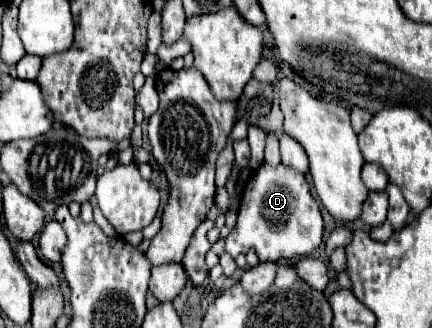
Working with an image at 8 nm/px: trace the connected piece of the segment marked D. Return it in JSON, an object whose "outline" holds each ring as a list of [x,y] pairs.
{"outline":[[[263,163],[255,171],[255,179],[251,177],[243,189],[237,229],[225,239],[225,251],[231,257],[237,257],[239,253],[253,249],[259,261],[297,259],[311,255],[321,245],[321,237],[323,217],[319,205],[311,197],[305,175],[295,169],[287,169],[281,163],[277,167]]]}

